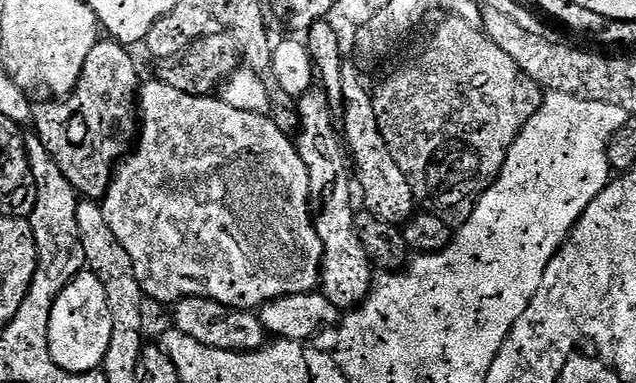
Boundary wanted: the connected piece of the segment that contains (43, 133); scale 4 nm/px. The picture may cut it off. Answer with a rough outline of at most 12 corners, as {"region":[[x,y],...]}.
{"region":[[86,62],[69,97],[31,105],[35,134],[87,201],[127,155],[140,86]]}

